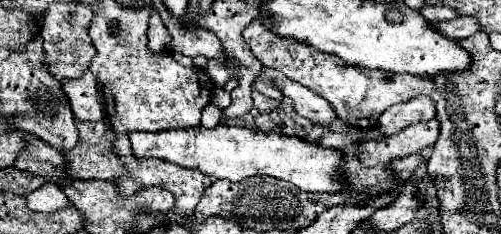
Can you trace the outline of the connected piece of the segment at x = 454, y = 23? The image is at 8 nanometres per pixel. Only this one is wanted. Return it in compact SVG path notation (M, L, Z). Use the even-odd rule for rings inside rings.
M456 17L450 21L442 21L442 23L432 23L438 31L442 31L448 37L454 39L466 39L478 31L482 31L480 23L474 17Z

